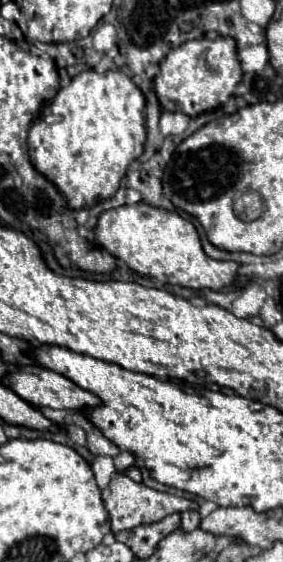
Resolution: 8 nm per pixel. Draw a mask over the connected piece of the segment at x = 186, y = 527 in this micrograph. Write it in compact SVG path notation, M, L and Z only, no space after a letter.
M185 511L185 513L181 513L181 531L189 533L189 531L197 529L199 521L201 521L201 517L199 517L197 511Z

